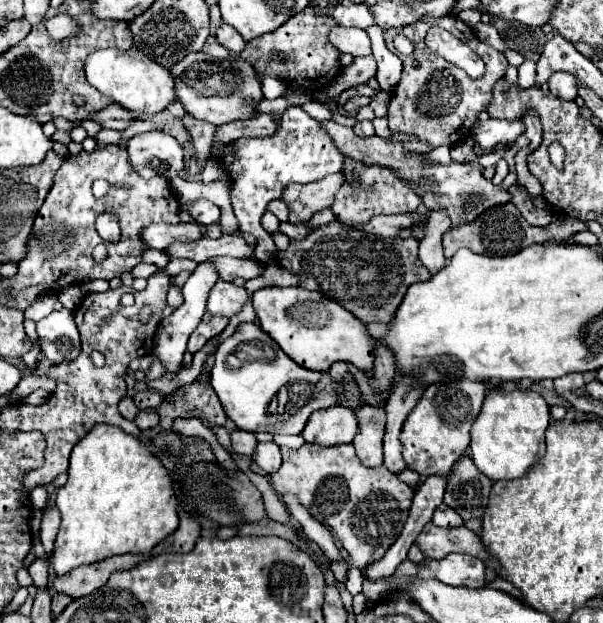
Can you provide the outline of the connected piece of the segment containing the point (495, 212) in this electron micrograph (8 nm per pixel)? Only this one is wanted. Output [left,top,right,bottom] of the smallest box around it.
[442,203,586,259]

